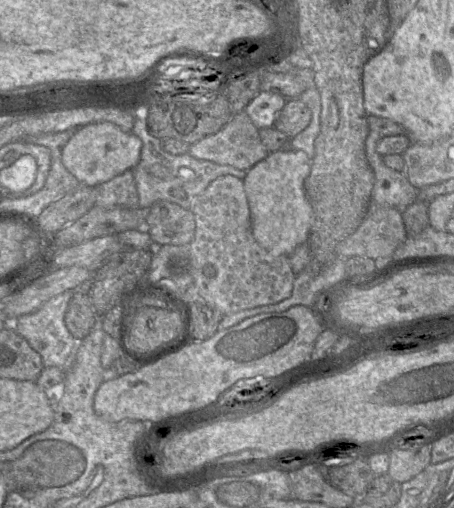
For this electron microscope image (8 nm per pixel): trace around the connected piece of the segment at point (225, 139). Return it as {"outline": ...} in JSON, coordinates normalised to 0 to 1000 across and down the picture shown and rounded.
{"outline":[[[537,220],[513,224],[509,234],[480,260],[465,264],[416,287],[412,301],[443,315],[465,317],[482,325],[504,325],[546,337],[593,301],[570,270],[570,254]]]}

